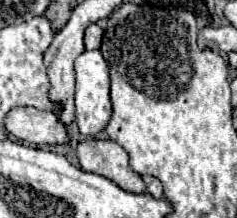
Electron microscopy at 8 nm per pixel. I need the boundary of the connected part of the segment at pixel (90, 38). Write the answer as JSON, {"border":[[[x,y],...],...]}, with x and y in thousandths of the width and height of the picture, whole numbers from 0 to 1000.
{"border":[[[384,115],[359,142],[359,225],[418,225],[435,170],[435,133],[418,115]]]}

